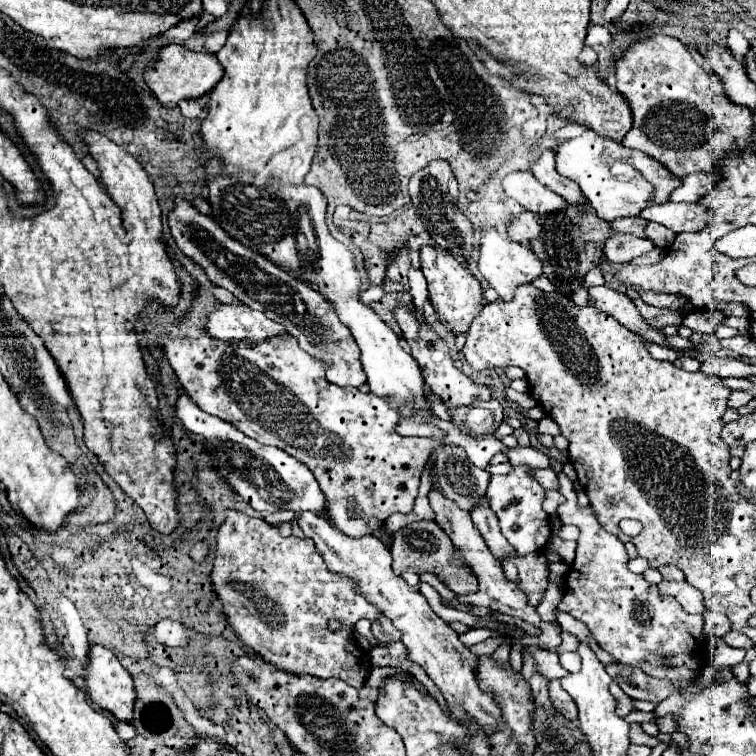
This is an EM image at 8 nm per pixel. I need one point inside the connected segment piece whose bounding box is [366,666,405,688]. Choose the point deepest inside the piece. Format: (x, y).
(376, 678)

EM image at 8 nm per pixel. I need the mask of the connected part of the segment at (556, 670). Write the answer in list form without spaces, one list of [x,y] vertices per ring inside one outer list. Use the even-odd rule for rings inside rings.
[[[540,650],[540,654],[536,654],[536,662],[540,662],[540,670],[544,670],[546,678],[562,678],[568,674],[568,671],[560,666],[556,652]]]

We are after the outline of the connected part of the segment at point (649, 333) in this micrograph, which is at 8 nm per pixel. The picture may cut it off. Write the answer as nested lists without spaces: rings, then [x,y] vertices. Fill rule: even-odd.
[[[592,286],[588,290],[588,306],[594,306],[596,310],[610,314],[614,320],[618,320],[622,326],[626,326],[634,334],[640,334],[646,340],[652,340],[656,344],[666,346],[664,334],[656,328],[650,328],[642,320],[640,312],[636,310],[636,306],[632,304],[632,300],[628,296],[618,294],[616,290],[612,290],[608,286]]]

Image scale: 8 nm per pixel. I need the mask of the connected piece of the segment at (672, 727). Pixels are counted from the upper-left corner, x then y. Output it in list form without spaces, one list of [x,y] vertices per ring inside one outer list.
[[[674,716],[656,718],[656,720],[654,720],[654,724],[660,728],[660,732],[668,732],[668,734],[672,734],[672,732],[676,732],[676,730],[678,730],[678,724],[676,724]]]

